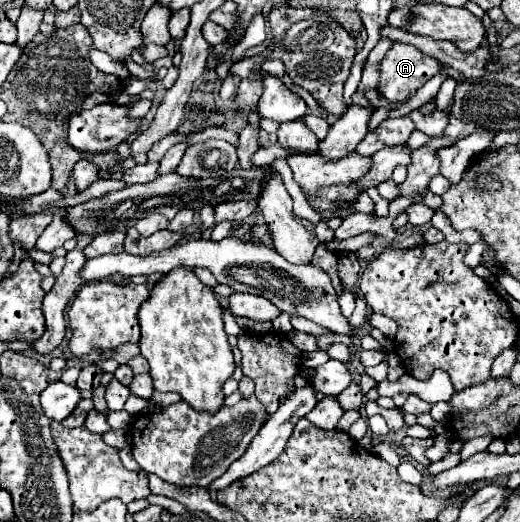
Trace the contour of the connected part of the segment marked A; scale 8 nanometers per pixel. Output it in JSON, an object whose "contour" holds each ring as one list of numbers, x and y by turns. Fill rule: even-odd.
{"contour":[[395,42,379,64,379,94,387,100,409,98,439,72,439,62,417,48]]}

